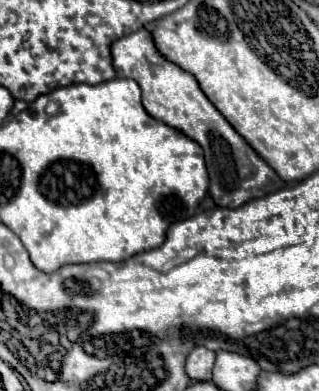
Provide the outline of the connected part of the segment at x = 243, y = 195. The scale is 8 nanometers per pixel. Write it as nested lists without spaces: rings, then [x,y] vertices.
[[[141,28],[129,36],[123,36],[111,44],[113,68],[119,78],[133,78],[143,92],[143,108],[157,120],[181,130],[189,138],[201,144],[205,150],[205,162],[209,170],[209,194],[217,206],[239,208],[259,196],[285,188],[285,182],[267,166],[263,158],[235,132],[225,116],[203,94],[193,74],[181,66],[169,62],[159,54],[153,36],[147,28]]]

